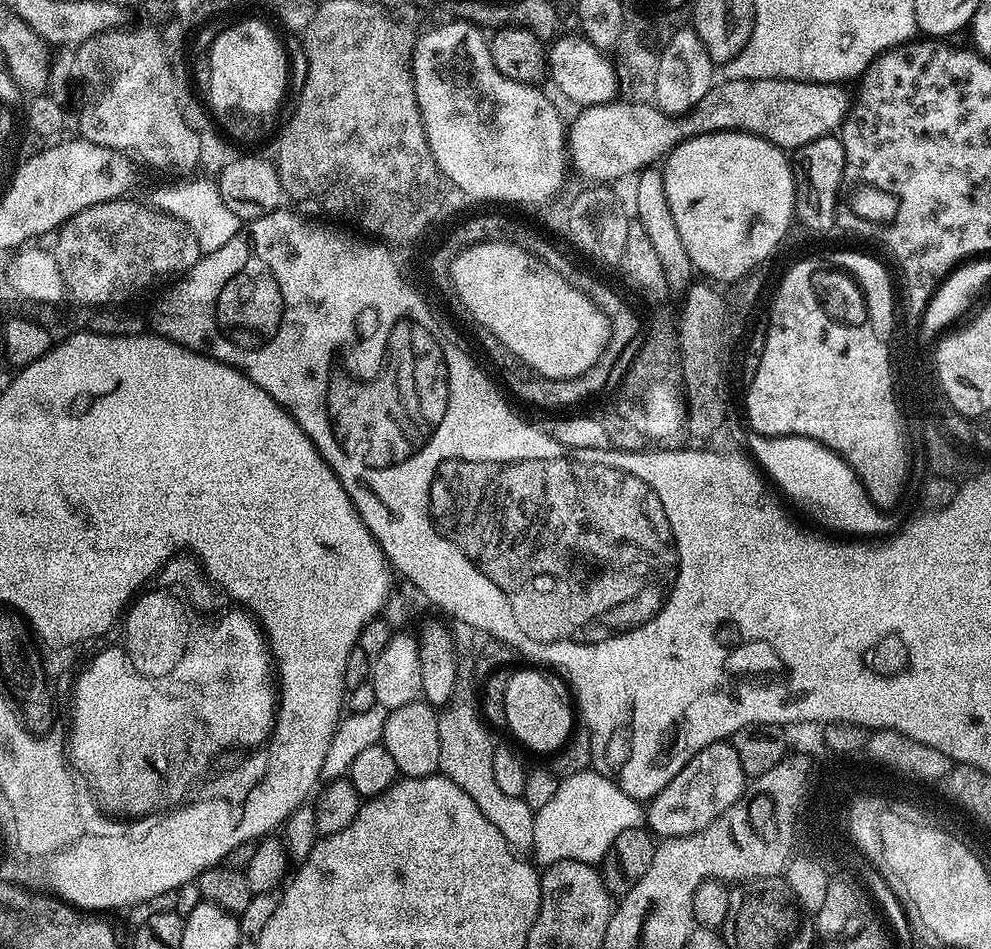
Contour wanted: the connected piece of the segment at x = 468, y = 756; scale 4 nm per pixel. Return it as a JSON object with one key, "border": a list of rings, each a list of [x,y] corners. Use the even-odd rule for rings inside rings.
{"border":[[[453,699],[439,713],[438,722],[438,758],[440,759],[440,772],[454,786],[462,786],[470,798],[474,798],[474,806],[498,826],[498,834],[506,838],[506,842],[520,854],[532,852],[534,846],[534,822],[536,817],[534,811],[523,796],[511,797],[501,791],[497,785],[497,779],[493,773],[493,755],[496,748],[493,733],[489,725],[482,719],[482,712],[475,703],[468,700]],[[473,704],[473,705],[472,705]],[[489,732],[489,733],[488,733]],[[526,852],[526,853],[524,853]]]}

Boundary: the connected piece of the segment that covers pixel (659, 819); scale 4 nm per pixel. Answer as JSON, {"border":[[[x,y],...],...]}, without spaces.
{"border":[[[716,740],[710,746],[706,746],[706,750],[698,750],[698,754],[694,754],[694,758],[690,758],[690,762],[686,762],[686,766],[682,766],[682,770],[678,770],[678,774],[674,774],[674,778],[670,778],[670,782],[666,782],[666,786],[652,797],[646,808],[647,827],[653,833],[656,831],[657,837],[660,838],[689,836],[701,832],[703,828],[710,826],[710,822],[714,822],[726,810],[730,810],[730,806],[734,806],[738,798],[742,798],[745,787],[746,777],[742,770],[742,762],[738,762],[738,750],[734,750],[734,746],[728,740]]]}

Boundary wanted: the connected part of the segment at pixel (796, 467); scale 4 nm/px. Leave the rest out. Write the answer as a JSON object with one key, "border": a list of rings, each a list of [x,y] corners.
{"border":[[[754,431],[747,433],[746,448],[747,444],[747,451],[766,473],[767,479],[773,485],[776,483],[798,507],[805,508],[814,519],[821,520],[826,527],[837,528],[840,531],[837,533],[851,534],[856,538],[880,538],[888,534],[888,516],[880,516],[880,508],[892,508],[892,504],[880,504],[880,500],[872,496],[872,488],[864,484],[860,468],[856,468],[856,464],[852,464],[852,460],[848,460],[848,456],[840,452],[840,448],[832,448],[832,444],[811,440],[805,436],[762,436]]]}

